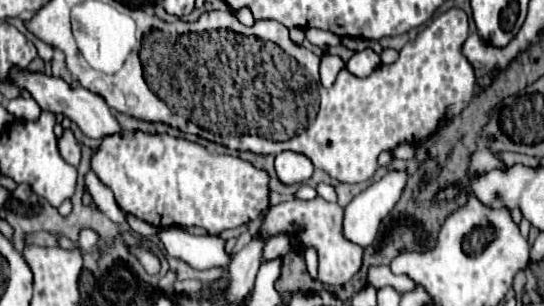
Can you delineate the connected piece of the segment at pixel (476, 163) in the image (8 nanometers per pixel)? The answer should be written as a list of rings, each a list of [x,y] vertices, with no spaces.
[[[484,148],[484,150],[472,154],[470,170],[476,170],[476,172],[488,172],[488,170],[492,170],[492,168],[502,168],[502,166],[504,166],[502,160],[498,160],[498,158],[494,156],[494,152],[488,150],[488,148]]]

